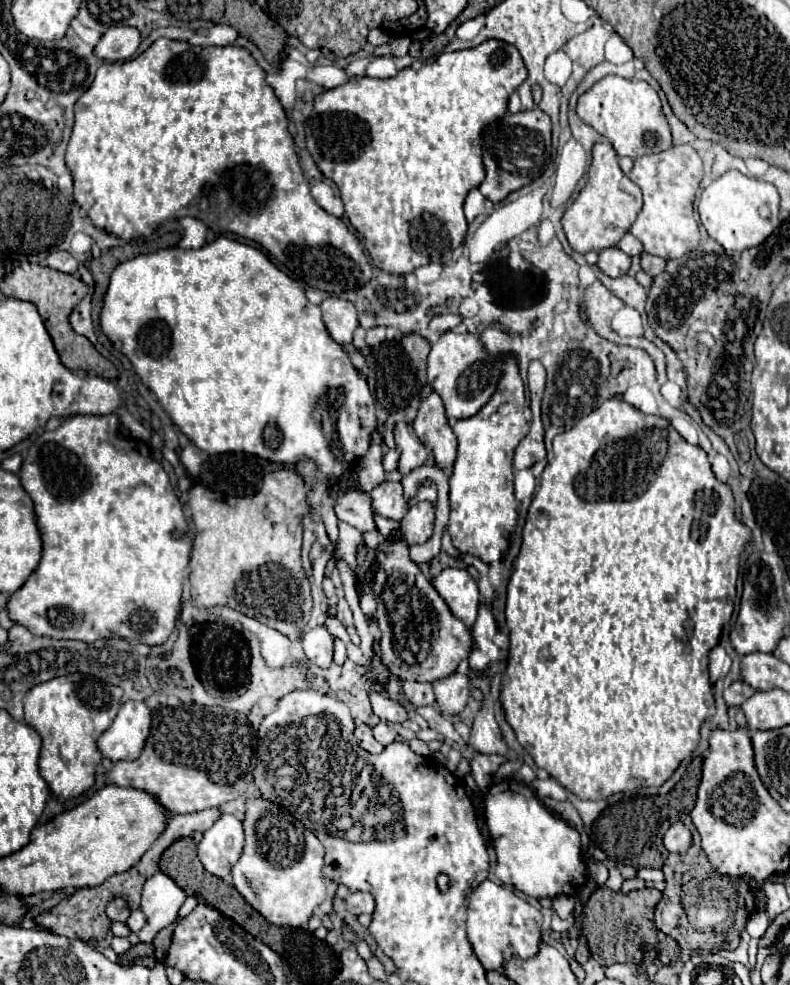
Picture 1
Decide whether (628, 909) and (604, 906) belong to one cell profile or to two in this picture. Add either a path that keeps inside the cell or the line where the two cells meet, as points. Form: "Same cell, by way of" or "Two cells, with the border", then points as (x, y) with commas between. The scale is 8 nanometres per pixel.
Same cell, by way of (628, 914)

